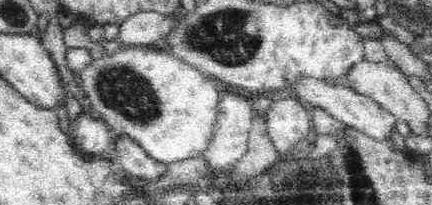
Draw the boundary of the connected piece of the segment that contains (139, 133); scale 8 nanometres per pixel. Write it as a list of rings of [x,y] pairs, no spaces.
[[[127,44],[115,49],[108,55],[105,51],[99,59],[92,59],[79,75],[85,96],[91,102],[91,111],[103,119],[115,136],[131,138],[153,158],[166,163],[183,161],[201,156],[205,145],[209,143],[213,121],[217,117],[220,103],[219,91],[215,89],[212,78],[203,71],[193,67],[171,52],[155,50],[154,45]]]

